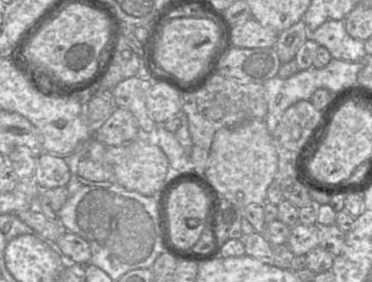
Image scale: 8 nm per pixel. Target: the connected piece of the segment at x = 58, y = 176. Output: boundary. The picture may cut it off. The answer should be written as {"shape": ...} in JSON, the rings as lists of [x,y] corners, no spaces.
{"shape":[[[43,152],[37,157],[36,181],[42,190],[48,190],[60,186],[66,186],[70,180],[70,170],[65,162],[66,156],[53,155],[49,152]]]}

